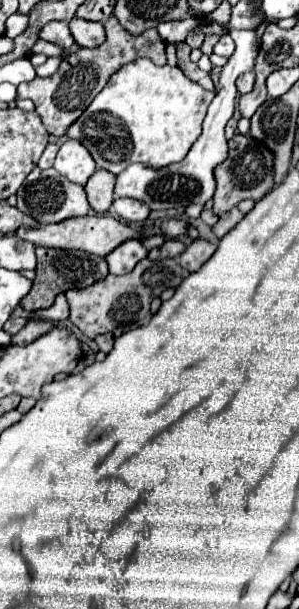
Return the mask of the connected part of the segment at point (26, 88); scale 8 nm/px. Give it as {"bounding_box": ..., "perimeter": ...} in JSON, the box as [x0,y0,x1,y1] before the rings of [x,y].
{"bounding_box":[16,16,166,136],"perimeter":[[[110,16],[104,26],[106,26],[106,42],[104,44],[90,48],[90,50],[80,50],[78,54],[62,56],[62,66],[54,76],[34,78],[32,82],[24,82],[18,86],[16,98],[18,100],[30,98],[36,104],[36,112],[40,114],[42,124],[54,136],[62,136],[66,132],[66,128],[88,108],[92,98],[106,86],[110,74],[114,74],[124,64],[128,64],[136,58],[150,58],[156,66],[166,64],[166,52],[164,52],[166,44],[158,36],[156,28],[146,30],[140,36],[132,36],[118,24],[118,20],[114,16]]]}

